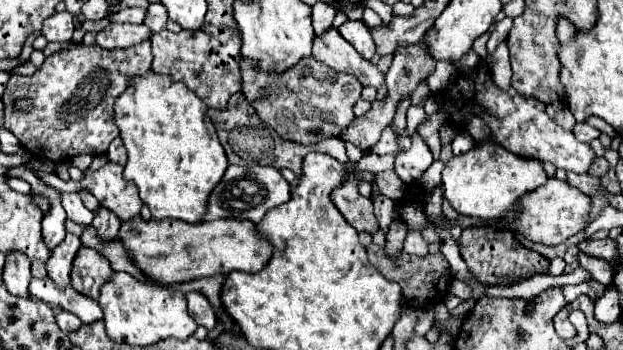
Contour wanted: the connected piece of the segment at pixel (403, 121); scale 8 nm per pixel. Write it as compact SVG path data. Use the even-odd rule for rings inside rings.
M405 98L405 100L397 106L397 114L395 114L395 118L393 118L393 124L395 124L395 130L397 130L397 132L403 132L403 130L407 128L407 110L409 110L409 106L411 106L411 100L409 100L409 98Z

